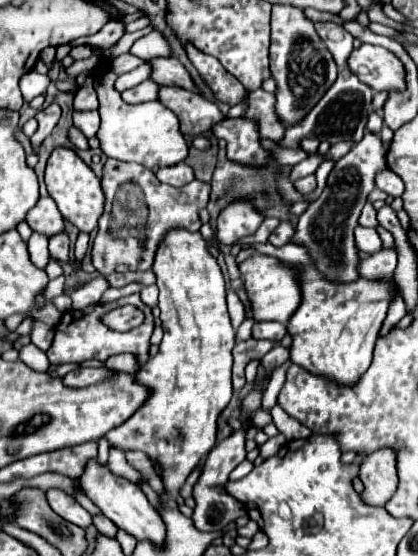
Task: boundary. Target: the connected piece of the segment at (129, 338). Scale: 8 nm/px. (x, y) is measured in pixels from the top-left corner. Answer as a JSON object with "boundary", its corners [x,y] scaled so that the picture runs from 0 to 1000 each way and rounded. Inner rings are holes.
{"boundary":[[[321,527],[321,531],[306,531],[297,538],[282,538],[273,545],[254,545],[254,549],[215,549],[206,556],[191,556],[191,559],[158,559],[144,574],[144,581],[134,585],[134,606],[129,606],[129,617],[120,624],[120,631],[110,635],[120,653],[196,653],[206,646],[234,646],[234,649],[254,649],[258,642],[268,638],[282,638],[282,635],[321,635],[330,653],[344,656],[349,646],[354,646],[354,631],[359,631],[359,603],[368,595],[368,570],[359,563],[359,552],[344,549],[335,541],[335,531]],[[292,549],[325,549],[330,556],[340,556],[349,563],[344,570],[344,581],[311,592],[311,595],[273,595],[263,588],[254,588],[244,577],[230,577],[230,574],[244,574],[244,567],[254,567],[258,559],[278,556],[278,552],[292,552]],[[225,574],[225,577],[220,577]],[[239,599],[239,603],[234,603]]]}

